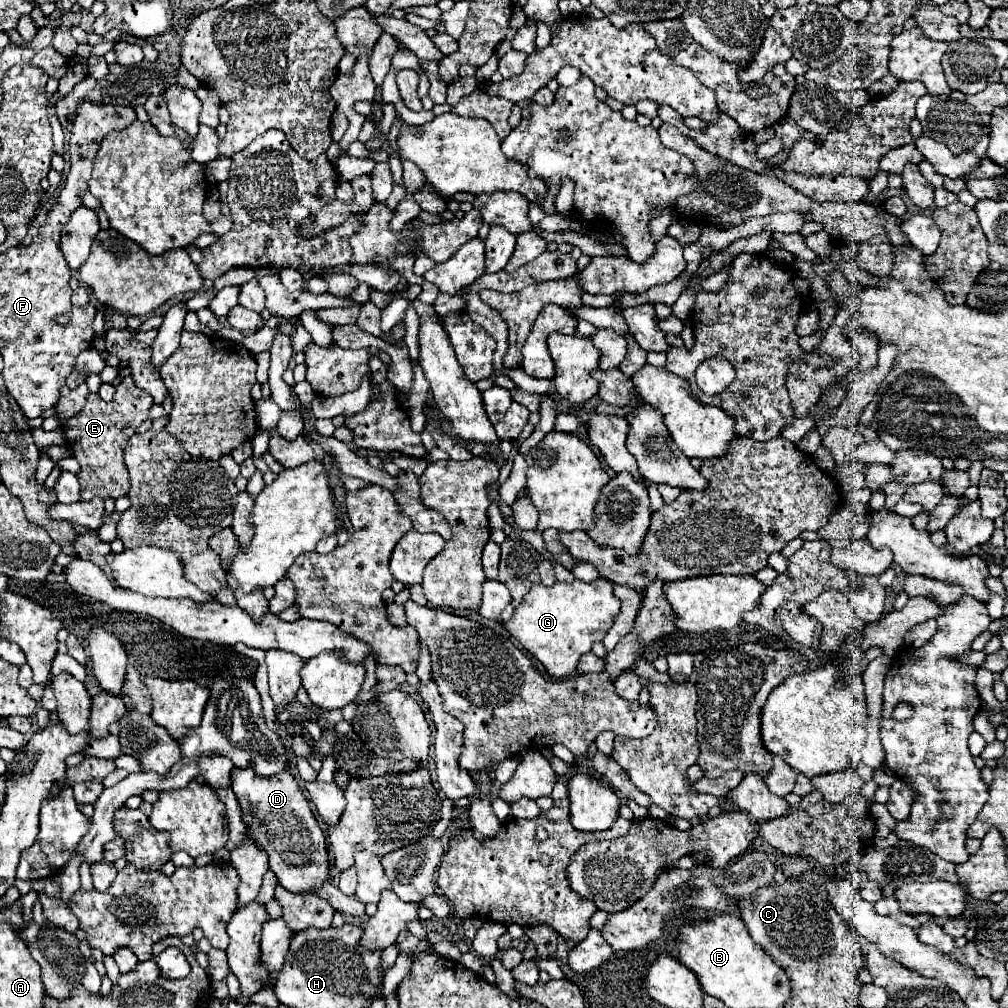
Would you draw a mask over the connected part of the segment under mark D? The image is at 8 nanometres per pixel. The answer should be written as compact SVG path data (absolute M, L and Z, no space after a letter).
M234 767L230 779L230 787L242 807L242 823L250 827L254 843L266 851L270 871L276 875L278 883L292 893L304 893L312 891L316 883L328 881L328 851L324 833L312 815L310 803L290 775L290 769L286 767L280 775L260 777L250 769Z

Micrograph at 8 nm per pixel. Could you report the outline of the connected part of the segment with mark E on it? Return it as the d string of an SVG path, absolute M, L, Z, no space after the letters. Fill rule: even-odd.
M126 375L116 387L112 403L104 403L98 393L90 393L86 407L66 423L66 439L72 455L80 463L80 473L76 475L82 485L82 501L92 497L122 497L130 489L130 475L124 463L124 447L128 439L136 433L138 425L149 417L152 397L134 385L132 375Z

